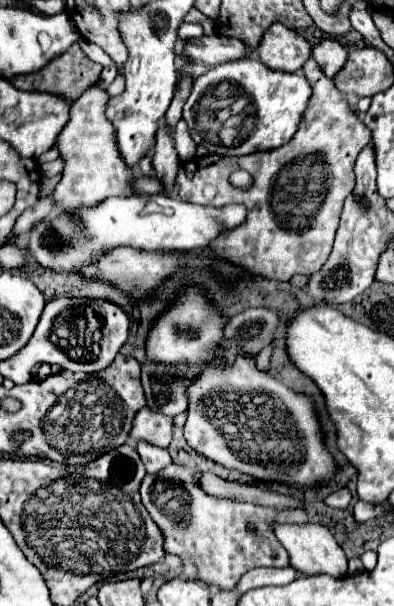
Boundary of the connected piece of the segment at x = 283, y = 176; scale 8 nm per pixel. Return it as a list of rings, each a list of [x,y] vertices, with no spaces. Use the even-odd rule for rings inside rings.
[[[311,58],[305,62],[303,74],[313,92],[299,128],[287,144],[241,158],[193,158],[181,164],[177,176],[177,196],[185,202],[215,208],[245,204],[245,222],[221,232],[219,238],[209,242],[209,248],[223,260],[277,282],[287,282],[295,274],[311,276],[323,266],[333,246],[343,200],[353,190],[355,158],[371,142],[369,128],[351,112],[347,98]],[[239,168],[253,176],[249,188],[235,188],[229,182],[231,172]]]

